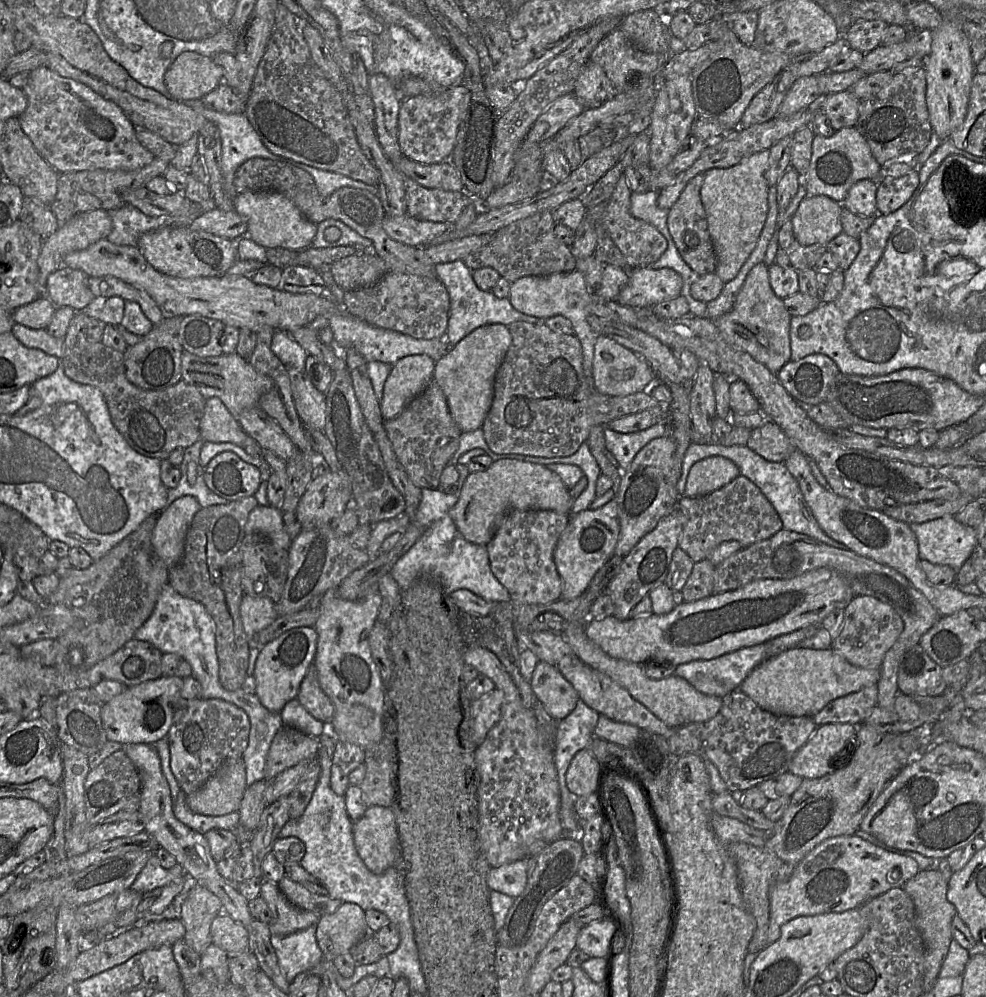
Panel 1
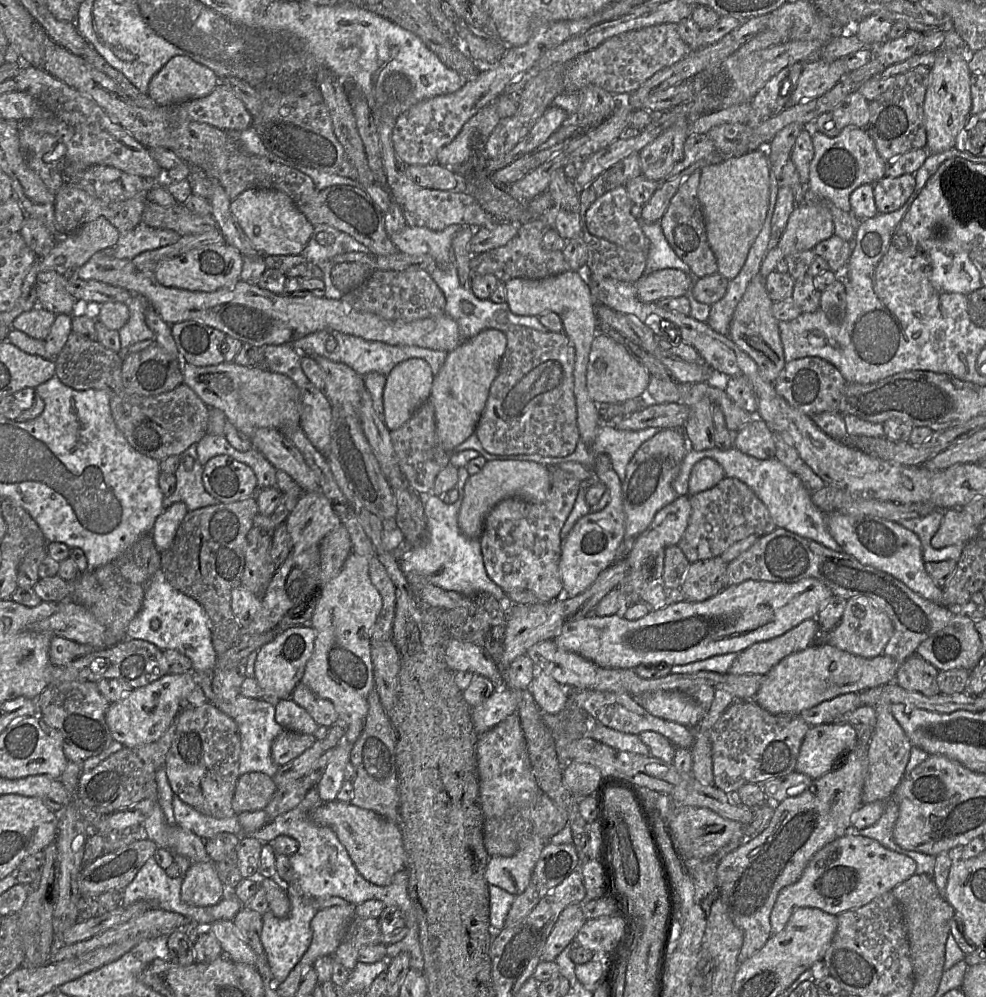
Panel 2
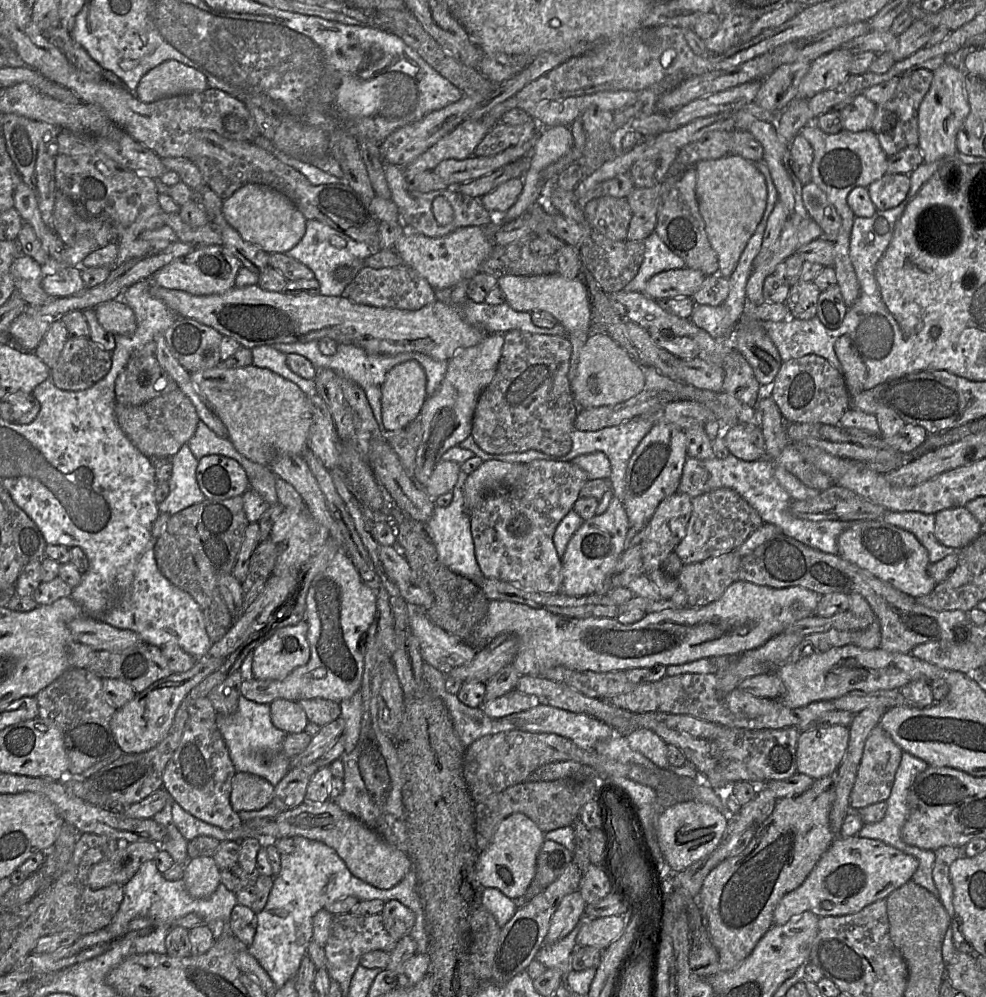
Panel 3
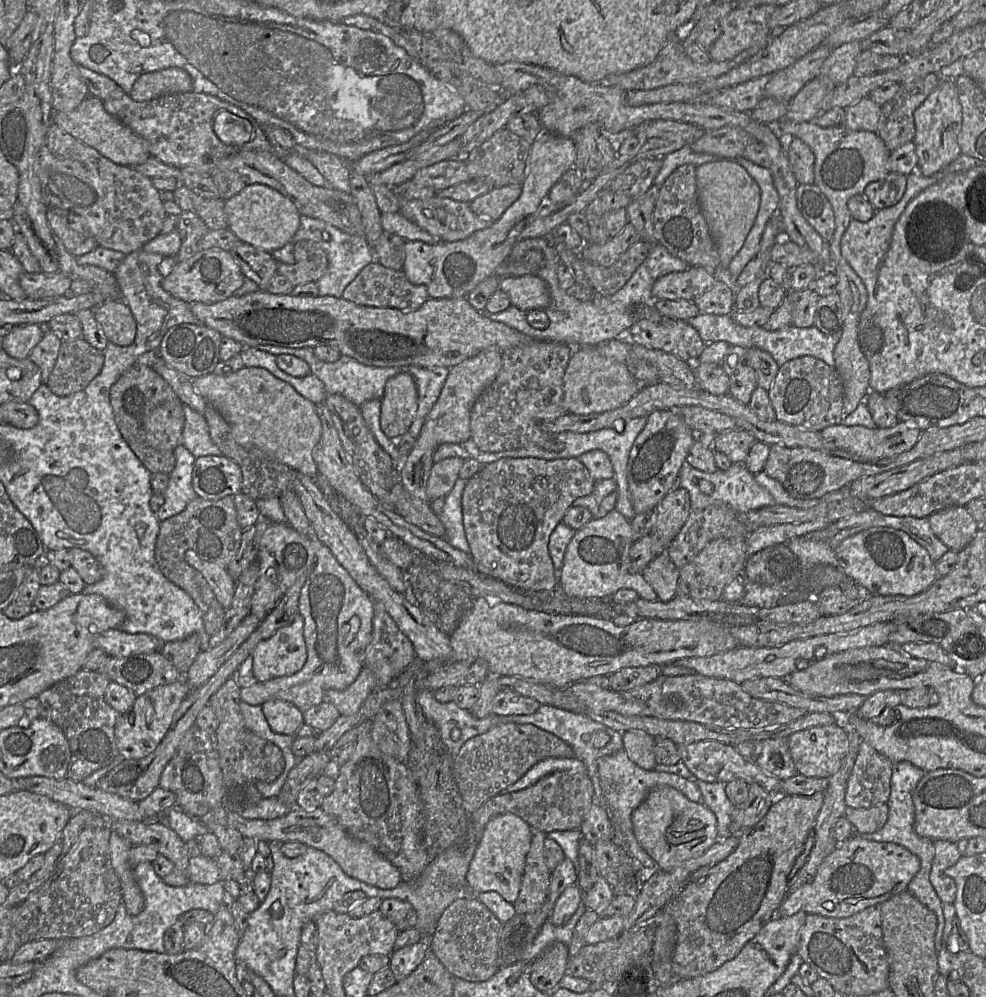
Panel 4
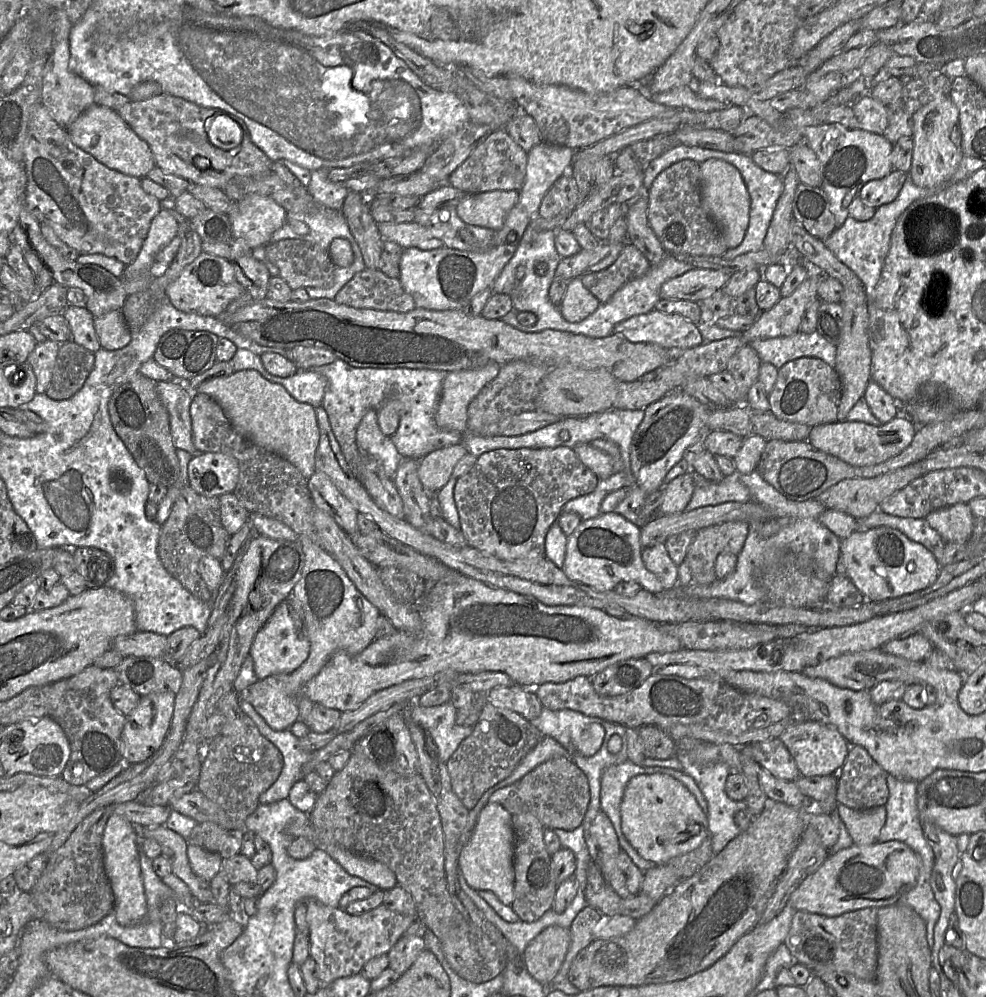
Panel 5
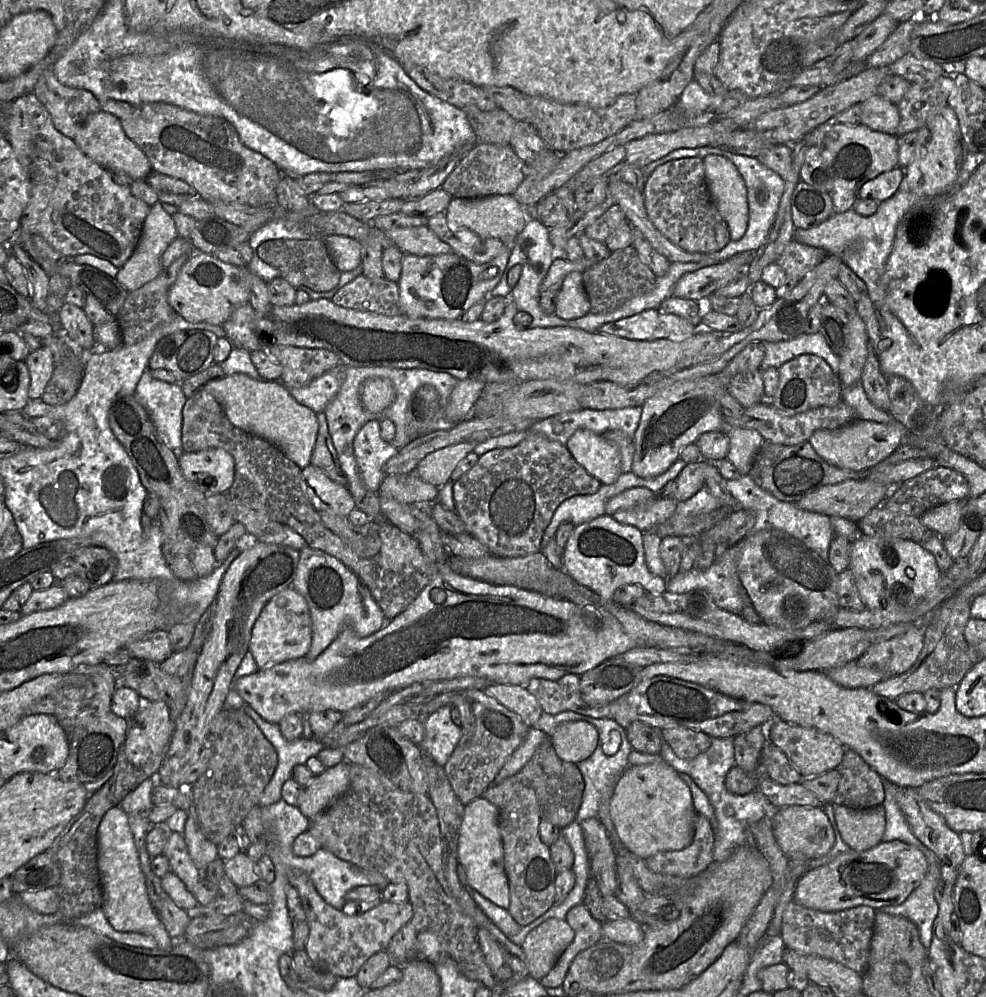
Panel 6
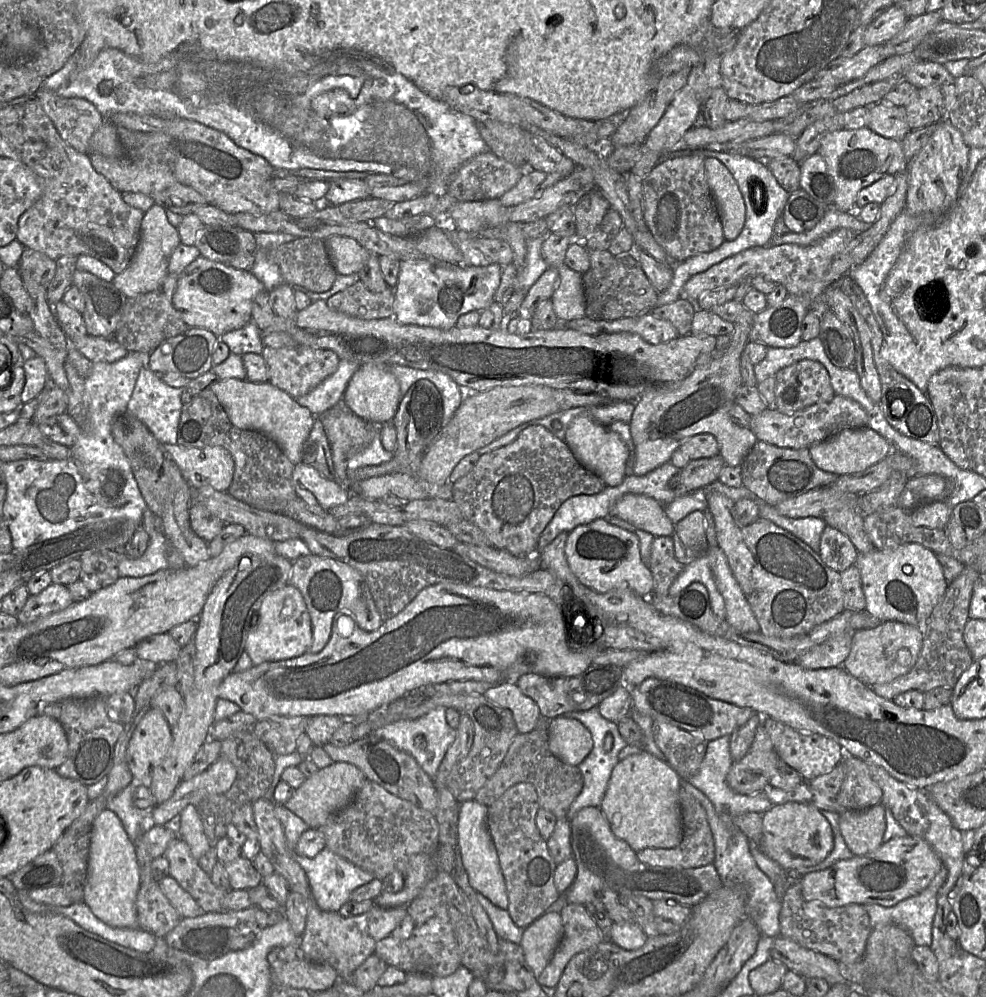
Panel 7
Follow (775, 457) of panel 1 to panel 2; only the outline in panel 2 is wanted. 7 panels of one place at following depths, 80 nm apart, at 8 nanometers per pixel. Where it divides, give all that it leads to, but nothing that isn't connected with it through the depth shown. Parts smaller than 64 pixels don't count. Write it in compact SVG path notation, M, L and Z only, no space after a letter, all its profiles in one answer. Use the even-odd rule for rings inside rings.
M755 418L737 431L733 447L758 459L775 458L774 432L763 419Z

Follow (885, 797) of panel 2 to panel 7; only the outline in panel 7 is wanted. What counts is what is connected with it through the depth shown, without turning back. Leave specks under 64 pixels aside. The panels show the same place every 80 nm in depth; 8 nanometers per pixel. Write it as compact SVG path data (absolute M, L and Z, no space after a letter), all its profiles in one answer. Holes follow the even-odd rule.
M855 756L843 759L845 778L836 801L844 809L863 811L881 804L883 791L872 779L869 765Z

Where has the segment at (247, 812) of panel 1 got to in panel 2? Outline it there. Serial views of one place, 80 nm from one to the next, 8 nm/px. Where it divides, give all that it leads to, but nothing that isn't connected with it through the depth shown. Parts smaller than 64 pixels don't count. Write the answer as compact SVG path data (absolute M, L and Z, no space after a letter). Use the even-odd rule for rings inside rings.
M250 772L241 775L232 800L233 810L237 815L264 810L276 790L272 777L264 773Z

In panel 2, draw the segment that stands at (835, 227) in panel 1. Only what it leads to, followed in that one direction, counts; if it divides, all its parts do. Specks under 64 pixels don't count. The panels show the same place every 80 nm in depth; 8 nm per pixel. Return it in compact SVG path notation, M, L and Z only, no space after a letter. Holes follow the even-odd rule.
M800 203L795 206L789 216L787 225L781 237L774 241L766 253L759 274L766 277L776 269L777 264L788 255L813 249L819 242L834 235L834 223L831 212L825 203Z

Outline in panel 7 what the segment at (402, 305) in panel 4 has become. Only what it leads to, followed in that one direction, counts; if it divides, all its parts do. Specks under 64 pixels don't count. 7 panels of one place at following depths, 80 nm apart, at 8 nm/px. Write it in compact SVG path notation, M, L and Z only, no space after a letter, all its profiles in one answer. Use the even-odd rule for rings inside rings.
M360 280L346 289L335 293L326 300L332 310L363 320L383 319L394 316L394 288L387 287L383 292L370 291Z

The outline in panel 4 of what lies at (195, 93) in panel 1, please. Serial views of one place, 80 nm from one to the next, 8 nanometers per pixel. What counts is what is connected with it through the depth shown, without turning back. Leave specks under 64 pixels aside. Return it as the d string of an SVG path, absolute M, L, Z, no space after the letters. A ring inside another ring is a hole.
M171 67L142 75L129 96L137 102L150 101L168 94L193 91L192 78L181 68Z

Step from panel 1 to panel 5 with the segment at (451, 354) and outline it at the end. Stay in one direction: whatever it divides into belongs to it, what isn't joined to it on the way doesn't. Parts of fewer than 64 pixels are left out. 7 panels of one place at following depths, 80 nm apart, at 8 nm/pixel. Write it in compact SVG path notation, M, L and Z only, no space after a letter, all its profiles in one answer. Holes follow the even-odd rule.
M493 361L478 369L449 372L435 414L437 426L466 434L470 403L498 375L501 366ZM404 458L393 476L393 480L403 500L405 519L413 527L426 531L426 525L432 519L430 514L431 496L419 479L419 460Z

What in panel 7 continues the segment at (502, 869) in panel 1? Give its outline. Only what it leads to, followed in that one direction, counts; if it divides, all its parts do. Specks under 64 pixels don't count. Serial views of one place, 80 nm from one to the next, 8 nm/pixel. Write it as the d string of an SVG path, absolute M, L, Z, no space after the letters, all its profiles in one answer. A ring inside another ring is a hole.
M475 800L461 803L458 820L458 845L471 887L497 907L508 909L505 879L499 864L497 850L487 827L488 806Z

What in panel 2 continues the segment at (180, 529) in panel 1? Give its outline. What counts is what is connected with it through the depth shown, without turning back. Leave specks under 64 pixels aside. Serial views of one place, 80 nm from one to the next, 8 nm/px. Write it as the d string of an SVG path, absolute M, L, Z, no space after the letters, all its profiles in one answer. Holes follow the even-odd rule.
M176 502L163 510L156 519L152 529L152 536L159 553L172 545L176 531L188 512L185 503Z

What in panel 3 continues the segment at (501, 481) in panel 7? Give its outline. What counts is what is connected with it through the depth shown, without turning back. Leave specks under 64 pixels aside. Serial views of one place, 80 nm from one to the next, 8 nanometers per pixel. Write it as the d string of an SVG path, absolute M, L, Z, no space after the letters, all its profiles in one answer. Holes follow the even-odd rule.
M533 460L523 464L527 464L523 478L489 493L468 513L476 560L484 577L505 581L528 591L560 592L562 558L557 554L553 536L589 478L571 461Z

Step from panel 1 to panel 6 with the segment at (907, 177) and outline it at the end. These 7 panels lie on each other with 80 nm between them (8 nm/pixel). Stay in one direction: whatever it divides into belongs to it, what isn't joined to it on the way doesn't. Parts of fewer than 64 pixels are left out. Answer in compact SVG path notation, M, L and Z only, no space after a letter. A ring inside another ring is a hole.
M899 167L866 182L859 190L858 198L872 199L877 203L892 197L899 188L905 188L905 170Z

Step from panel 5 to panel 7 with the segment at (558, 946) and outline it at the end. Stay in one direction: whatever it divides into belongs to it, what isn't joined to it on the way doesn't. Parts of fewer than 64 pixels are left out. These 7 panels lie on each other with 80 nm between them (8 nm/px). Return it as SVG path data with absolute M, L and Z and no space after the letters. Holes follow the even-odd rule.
M544 913L524 929L520 946L535 977L539 977L564 934L561 915Z

